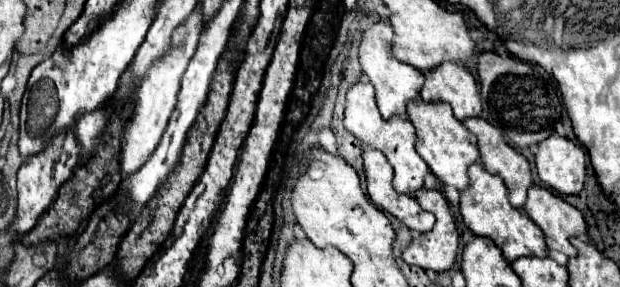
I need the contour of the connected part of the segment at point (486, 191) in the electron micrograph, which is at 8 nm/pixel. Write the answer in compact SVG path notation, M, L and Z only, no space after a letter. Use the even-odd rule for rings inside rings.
M474 164L474 168L470 168L470 192L466 192L466 196L460 196L460 212L466 226L476 236L490 238L502 250L510 264L522 256L548 256L544 232L530 220L530 216L526 216L526 212L514 208L508 202L508 188L502 178L492 176L480 164Z

